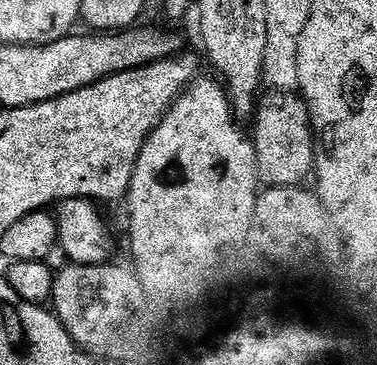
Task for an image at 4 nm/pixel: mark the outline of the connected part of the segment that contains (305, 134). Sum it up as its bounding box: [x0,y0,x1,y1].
[250,89,316,186]

